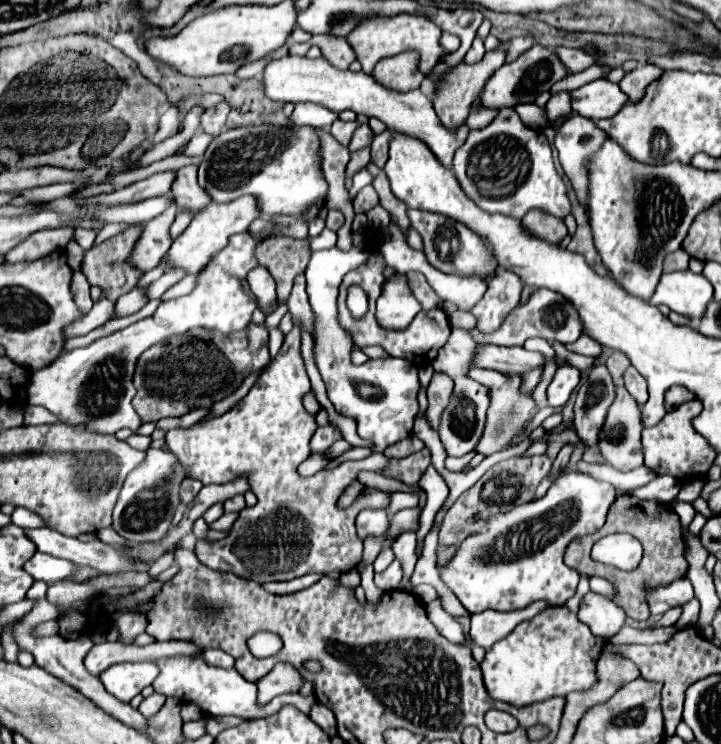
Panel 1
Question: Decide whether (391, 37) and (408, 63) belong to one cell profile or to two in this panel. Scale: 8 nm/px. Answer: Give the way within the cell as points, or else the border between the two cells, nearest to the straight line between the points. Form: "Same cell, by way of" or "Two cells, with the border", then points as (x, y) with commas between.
Two cells, with the border (371, 74), (374, 66), (380, 60), (396, 56), (396, 54), (401, 54), (402, 52), (414, 51), (419, 54), (418, 70), (426, 75)

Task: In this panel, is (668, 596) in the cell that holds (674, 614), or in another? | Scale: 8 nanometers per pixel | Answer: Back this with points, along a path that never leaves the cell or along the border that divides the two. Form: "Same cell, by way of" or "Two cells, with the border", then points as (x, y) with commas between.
Two cells, with the border (654, 619), (658, 618), (658, 616), (664, 615), (667, 611), (670, 611), (672, 608), (682, 607)

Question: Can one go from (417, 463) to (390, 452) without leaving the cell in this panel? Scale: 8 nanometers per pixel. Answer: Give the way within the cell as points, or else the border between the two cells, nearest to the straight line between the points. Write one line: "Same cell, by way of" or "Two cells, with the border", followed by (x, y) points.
Two cells, with the border (389, 459), (400, 460), (400, 458), (407, 458), (408, 456), (415, 454), (416, 452), (420, 452), (422, 448), (426, 447)

